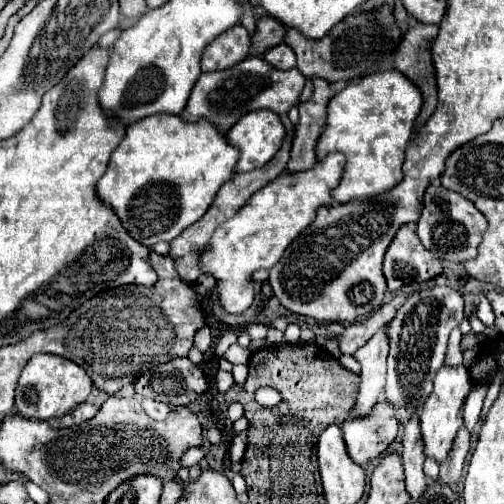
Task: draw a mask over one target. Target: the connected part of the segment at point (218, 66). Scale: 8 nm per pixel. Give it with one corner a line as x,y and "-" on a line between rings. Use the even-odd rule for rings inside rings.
234,26
220,34
202,54
202,72
226,70
250,56
250,36
242,26

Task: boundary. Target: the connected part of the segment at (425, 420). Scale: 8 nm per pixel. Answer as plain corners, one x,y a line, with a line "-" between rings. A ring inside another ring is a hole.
444,364
434,378
434,390
432,394
426,398
424,408
420,412
420,426
422,426
422,438
424,438
424,452
430,458
436,458
438,462
442,462
452,446
452,440
458,432
458,428
462,426
462,410
464,410
464,402
468,392
472,390
472,380
468,374
466,366
448,366

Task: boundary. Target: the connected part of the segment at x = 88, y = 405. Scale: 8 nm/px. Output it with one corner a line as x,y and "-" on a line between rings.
82,402
74,410
70,410
68,414
64,414
60,418
60,426
68,428
68,426
74,426
74,424
82,424
82,422
90,420
96,412
98,412
98,404
96,402

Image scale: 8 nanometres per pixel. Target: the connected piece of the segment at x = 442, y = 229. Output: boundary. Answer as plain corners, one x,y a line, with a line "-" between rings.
436,182
426,188
424,210
418,220
416,234
422,240
424,248
428,248
434,254
434,258
446,262
466,262
476,258
476,248
482,240
482,232
486,230
486,226
488,226
486,218
482,216
480,210
476,210
476,206
468,198
452,190
446,190

